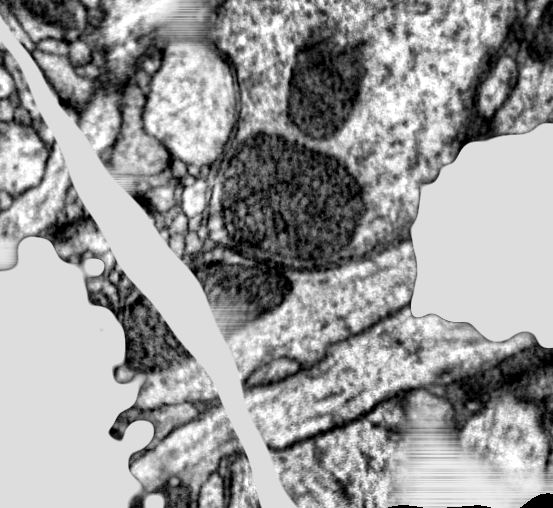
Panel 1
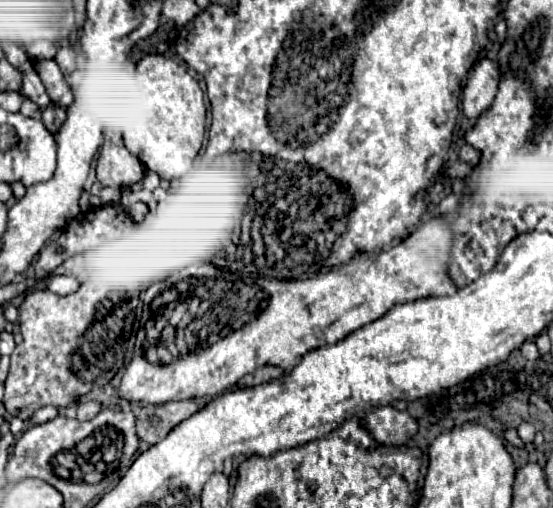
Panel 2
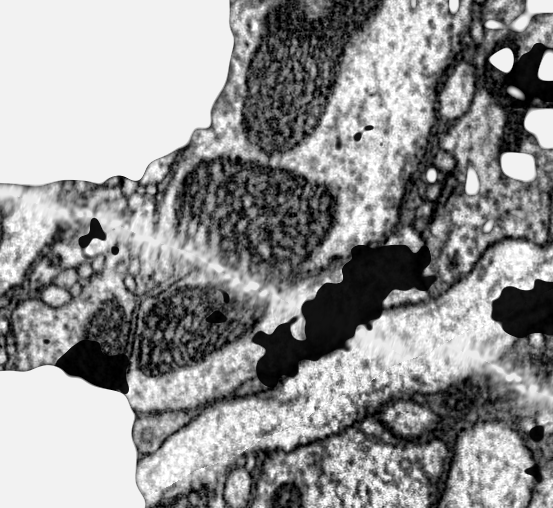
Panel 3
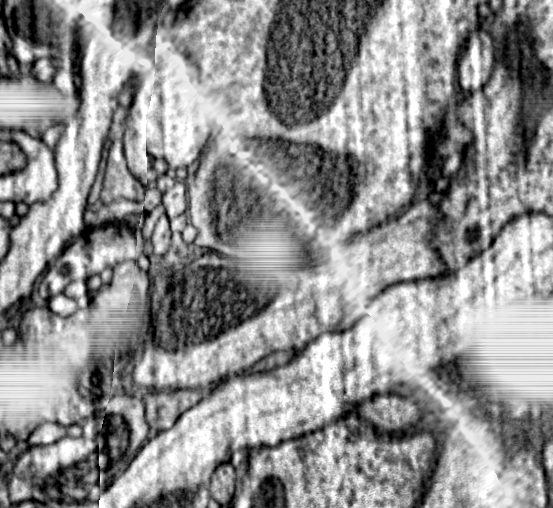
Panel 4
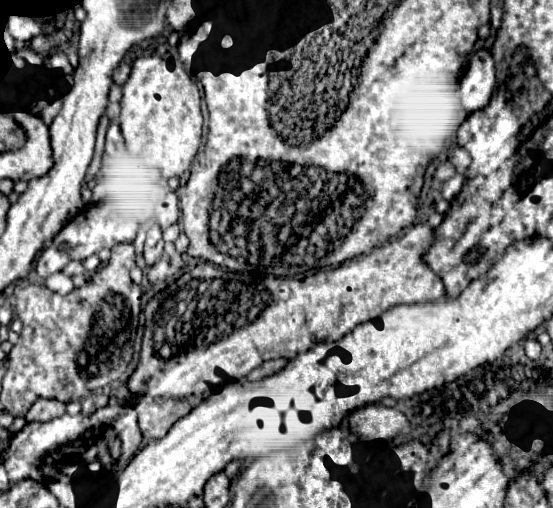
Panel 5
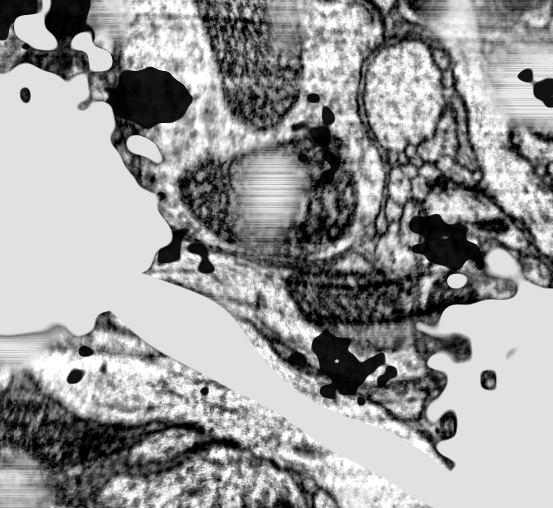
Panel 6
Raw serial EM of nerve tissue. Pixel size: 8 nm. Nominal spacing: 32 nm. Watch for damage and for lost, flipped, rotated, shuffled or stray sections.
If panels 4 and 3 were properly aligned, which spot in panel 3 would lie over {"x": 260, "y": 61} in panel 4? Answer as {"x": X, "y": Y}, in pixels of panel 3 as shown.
{"x": 239, "y": 89}

